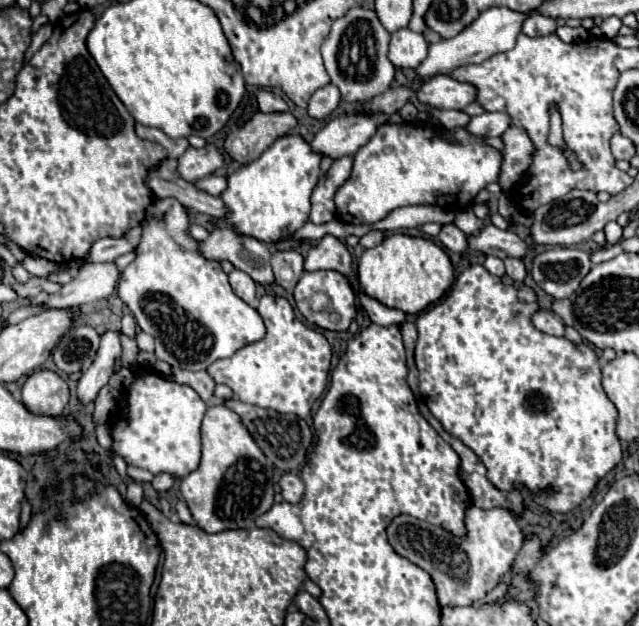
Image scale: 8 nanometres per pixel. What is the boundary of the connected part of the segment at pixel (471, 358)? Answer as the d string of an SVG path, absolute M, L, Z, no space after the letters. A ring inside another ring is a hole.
M470 266L466 268L454 286L448 290L448 294L438 300L434 306L430 306L426 312L422 312L416 320L418 328L418 342L416 342L416 366L420 370L420 394L426 400L426 406L430 412L440 420L442 428L460 438L472 452L480 456L488 470L488 480L498 488L510 492L512 488L524 488L534 496L534 502L548 512L560 512L566 514L580 506L596 488L598 480L606 476L610 470L614 470L620 460L622 460L622 446L620 438L616 436L616 420L618 420L618 410L602 390L602 368L596 352L588 344L572 344L568 338L558 338L540 332L532 324L532 312L536 312L538 304L524 304L516 298L516 288L510 284L504 284L498 276L492 276L484 266Z

